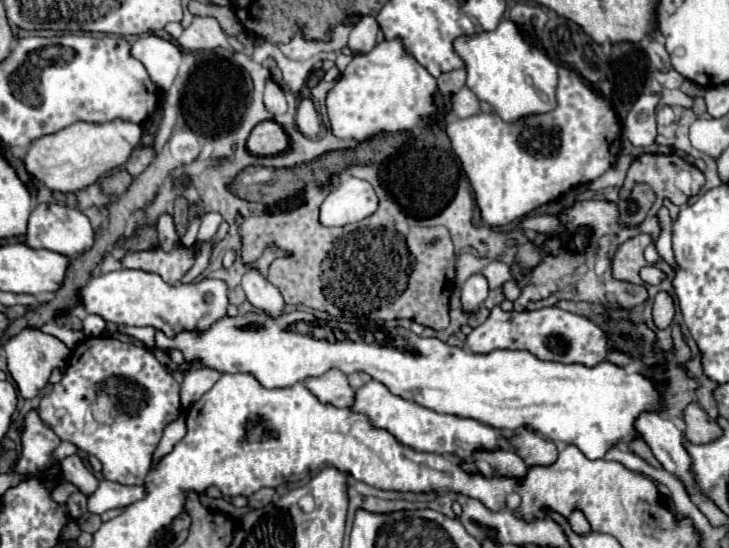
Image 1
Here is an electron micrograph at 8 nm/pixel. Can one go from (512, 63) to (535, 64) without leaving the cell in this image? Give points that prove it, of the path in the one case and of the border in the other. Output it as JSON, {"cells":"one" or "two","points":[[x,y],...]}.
{"cells":"one","points":[[525,62]]}

